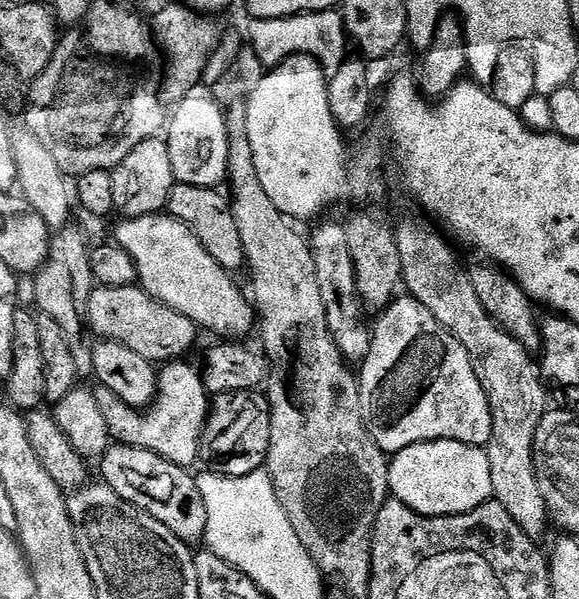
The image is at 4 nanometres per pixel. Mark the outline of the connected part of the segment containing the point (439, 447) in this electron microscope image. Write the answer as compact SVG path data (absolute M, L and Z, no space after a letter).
M429 440L427 444L408 446L393 453L389 466L393 499L404 502L404 506L408 506L413 512L419 512L421 516L455 516L458 513L468 513L493 499L490 462L483 447L476 448L455 440Z

